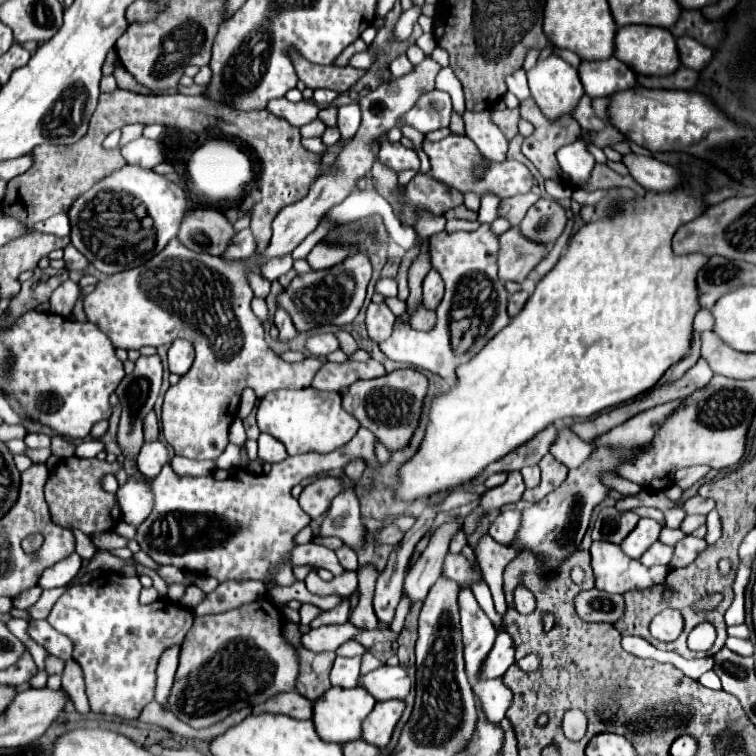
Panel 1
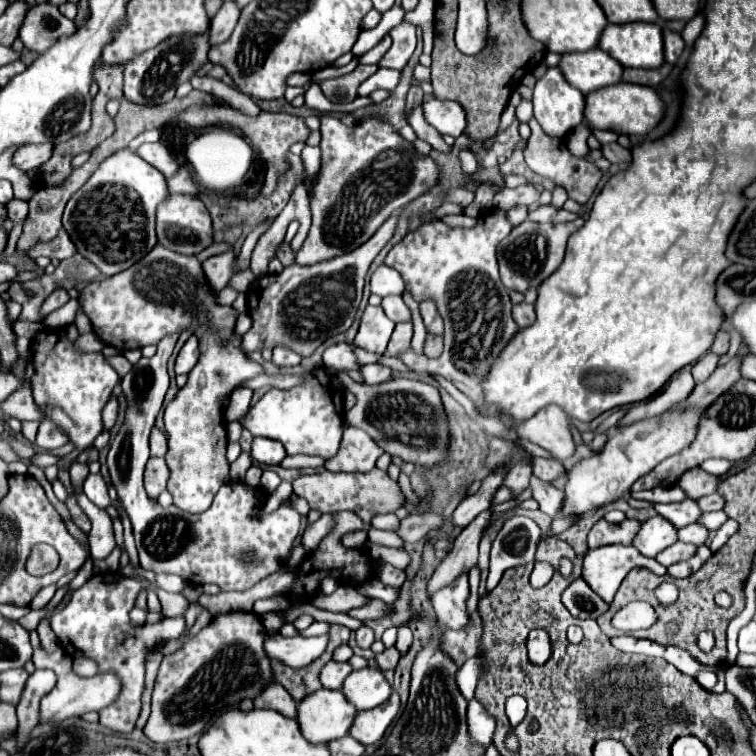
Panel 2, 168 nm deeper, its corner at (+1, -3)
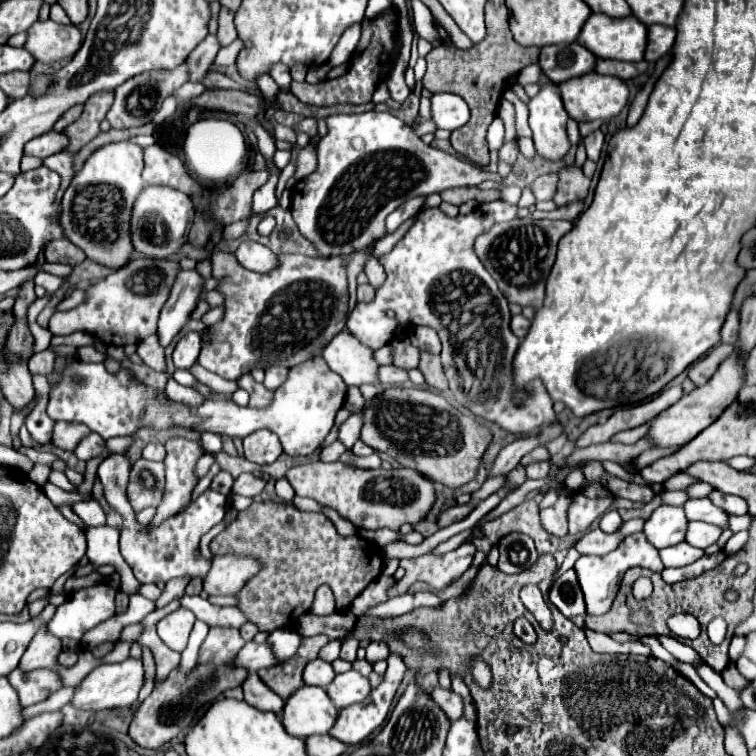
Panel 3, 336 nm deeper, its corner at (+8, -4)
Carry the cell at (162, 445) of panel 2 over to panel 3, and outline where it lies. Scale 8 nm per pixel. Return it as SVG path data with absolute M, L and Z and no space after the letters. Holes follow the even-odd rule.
M148 444L148 446L144 448L142 456L144 456L146 460L156 460L156 462L162 462L162 460L166 458L166 450L164 450L164 446L162 446L162 444Z

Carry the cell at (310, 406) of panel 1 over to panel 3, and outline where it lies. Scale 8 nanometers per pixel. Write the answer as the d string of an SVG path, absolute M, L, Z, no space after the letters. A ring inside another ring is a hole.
M314 356L300 366L290 368L290 376L276 390L274 400L268 408L242 408L232 400L204 400L200 406L192 408L182 402L174 402L168 396L162 396L152 386L142 384L126 368L120 368L116 374L110 374L104 364L86 364L74 360L62 370L62 380L50 391L48 416L58 422L80 422L86 424L92 432L98 432L104 440L114 436L132 436L138 428L168 430L172 426L190 428L200 434L226 434L230 438L244 438L258 428L268 428L278 434L282 448L290 456L308 456L312 454L328 436L334 426L336 412L344 406L348 386L344 380L324 364L322 356Z

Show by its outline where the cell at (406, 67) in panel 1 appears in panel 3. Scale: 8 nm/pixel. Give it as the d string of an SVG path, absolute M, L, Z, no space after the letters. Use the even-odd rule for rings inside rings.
M426 97L420 98L420 114L414 126L404 124L394 114L376 112L376 110L356 114L356 116L328 116L326 118L328 134L318 142L318 148L316 148L318 166L302 182L296 182L294 194L292 194L292 206L290 206L290 212L300 232L316 246L316 250L322 256L350 254L350 252L366 248L374 240L384 238L386 216L396 206L404 204L408 198L428 196L428 194L442 192L454 186L480 186L486 180L498 180L498 174L492 174L486 168L480 168L440 148L424 144L420 136L414 132L414 128L422 124L424 120L430 120L430 100Z

